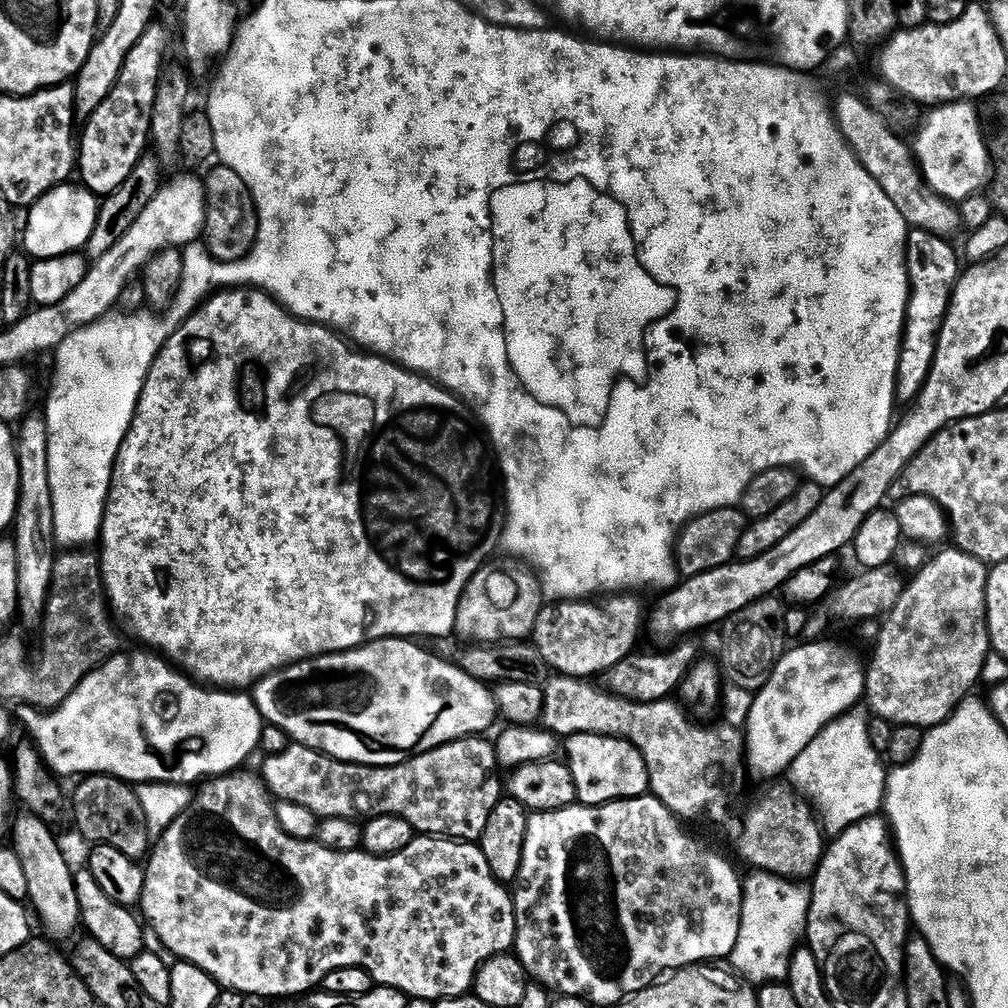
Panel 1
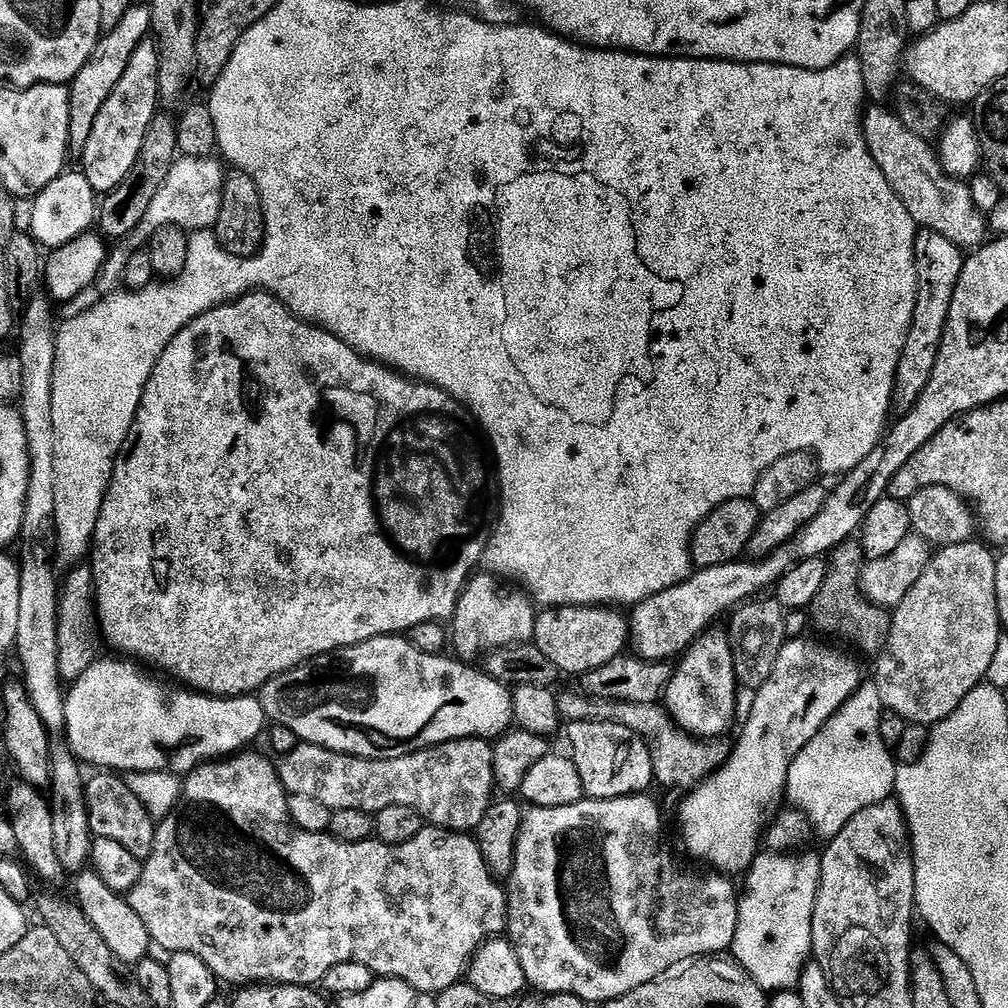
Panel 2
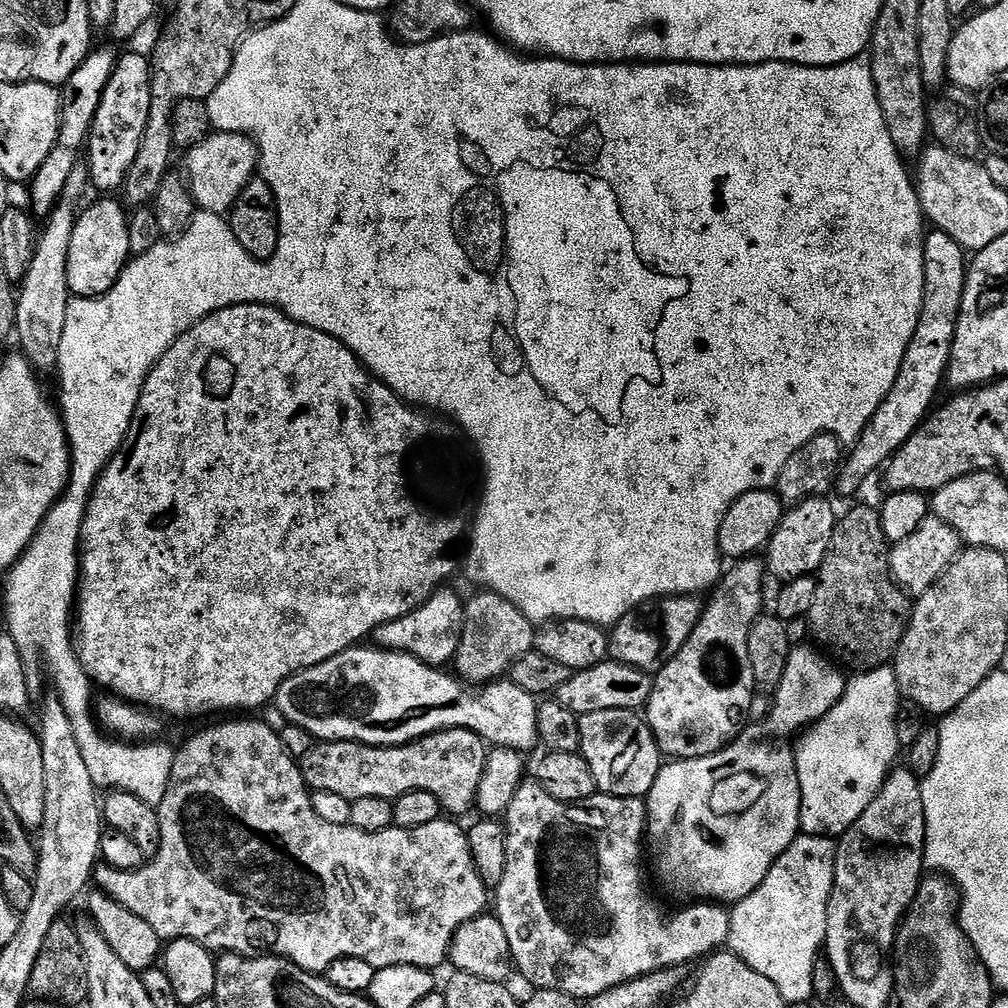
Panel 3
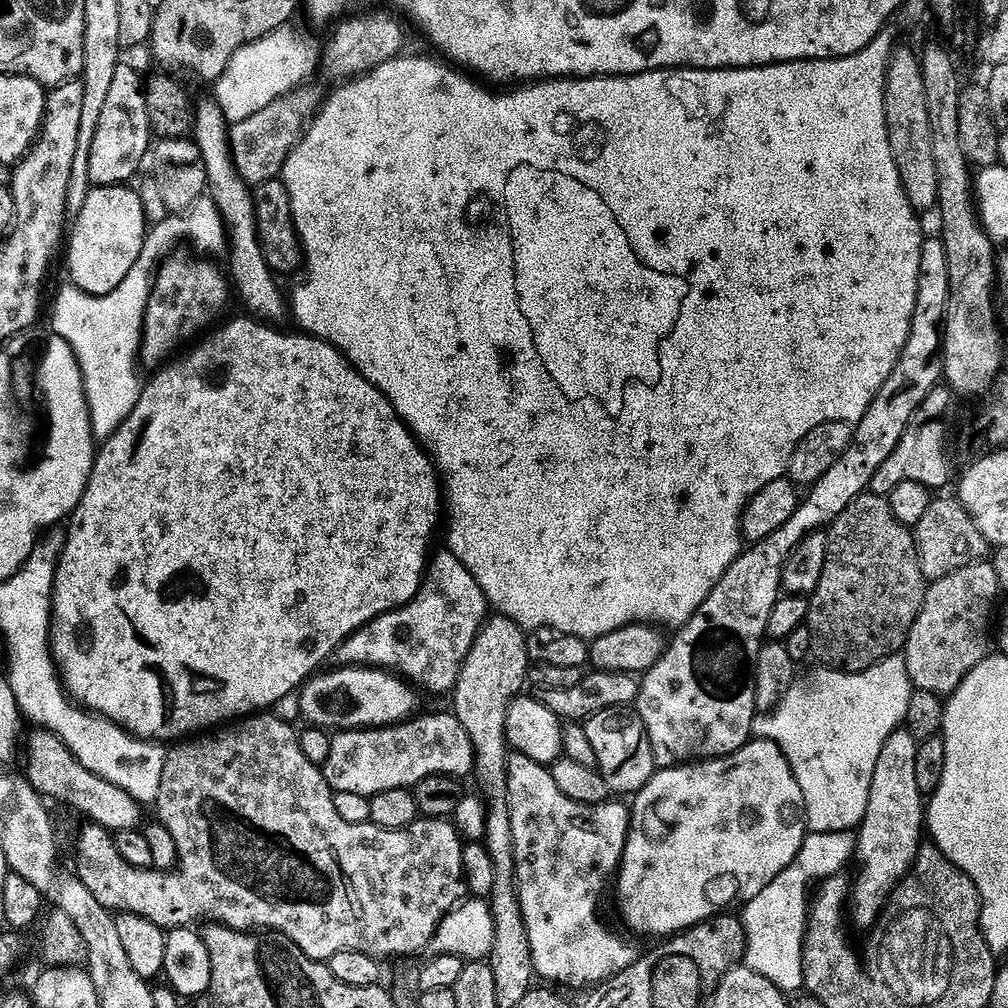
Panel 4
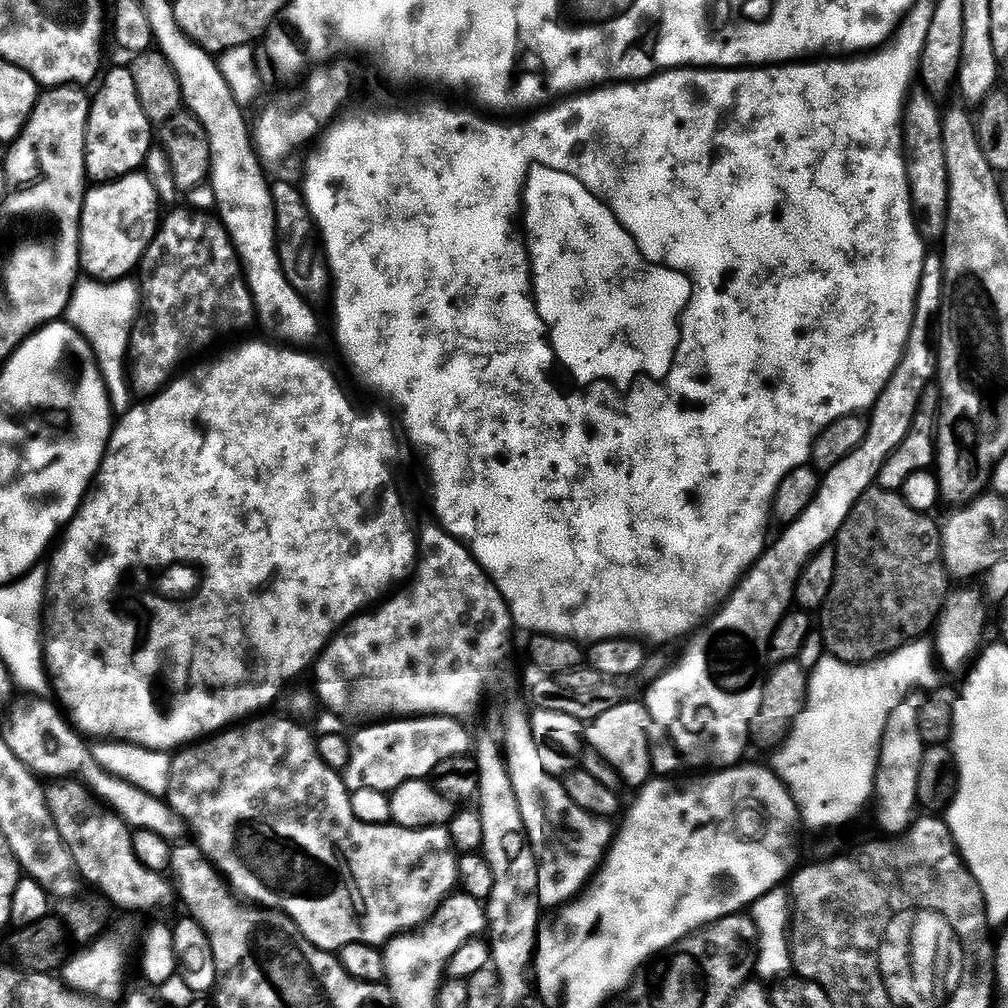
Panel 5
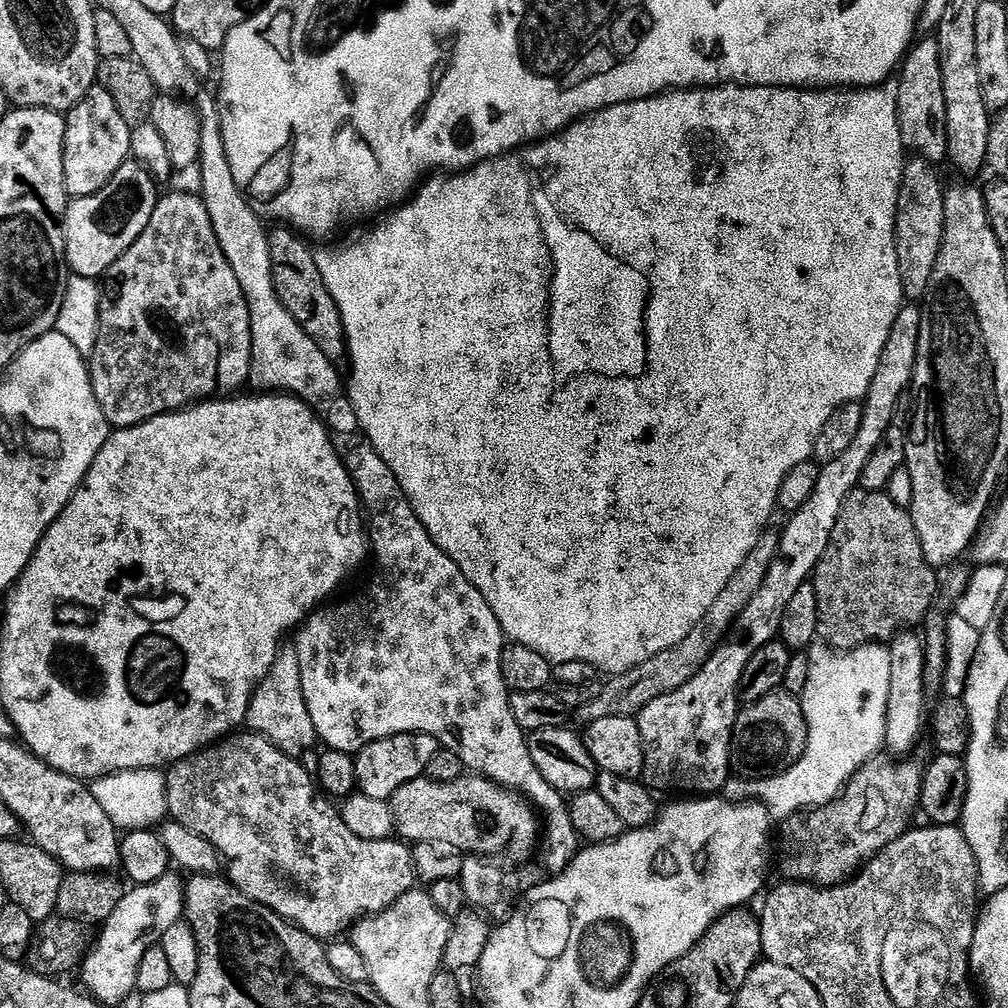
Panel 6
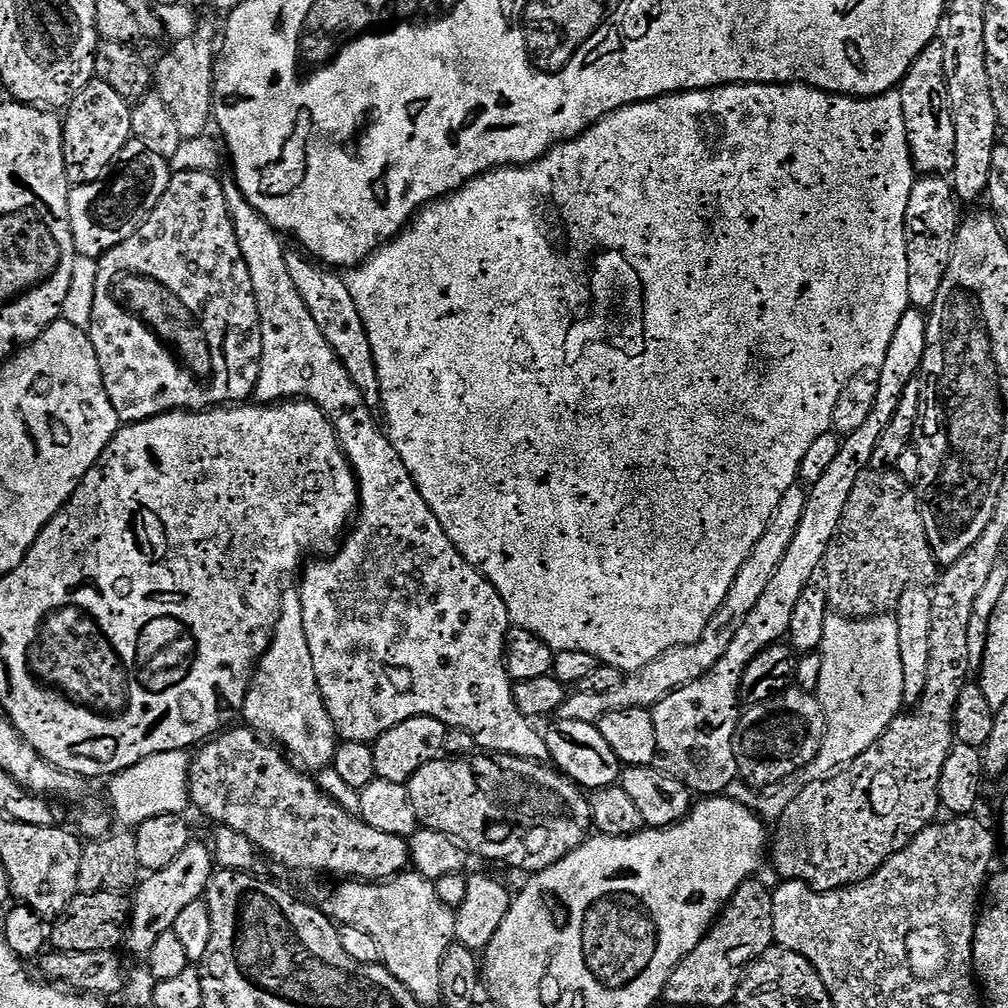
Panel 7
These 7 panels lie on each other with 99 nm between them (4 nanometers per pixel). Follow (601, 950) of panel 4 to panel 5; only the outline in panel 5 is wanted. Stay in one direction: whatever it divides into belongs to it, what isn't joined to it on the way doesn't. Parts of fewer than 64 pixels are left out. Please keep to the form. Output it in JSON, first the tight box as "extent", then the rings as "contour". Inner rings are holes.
{"extent":[513,775,614,906],"contour":[[[513,775],[514,798],[518,798],[518,810],[522,810],[522,822],[528,831],[528,840],[536,855],[538,866],[538,894],[541,905],[556,904],[563,906],[576,899],[584,891],[586,885],[596,875],[599,867],[608,855],[614,839],[612,820],[596,816],[574,802],[567,787],[560,784],[552,776],[519,776]]]}

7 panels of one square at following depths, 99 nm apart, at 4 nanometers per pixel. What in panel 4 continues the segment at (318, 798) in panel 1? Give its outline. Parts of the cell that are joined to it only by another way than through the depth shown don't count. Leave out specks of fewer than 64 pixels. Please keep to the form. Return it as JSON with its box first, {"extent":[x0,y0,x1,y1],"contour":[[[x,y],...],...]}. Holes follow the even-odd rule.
{"extent":[322,711,476,798],"contour":[[[451,711],[423,716],[390,728],[337,731],[331,737],[329,757],[322,765],[324,777],[333,793],[362,794],[371,798],[399,788],[415,789],[431,776],[471,777],[476,755],[470,734],[466,734],[462,722],[458,722]]]}

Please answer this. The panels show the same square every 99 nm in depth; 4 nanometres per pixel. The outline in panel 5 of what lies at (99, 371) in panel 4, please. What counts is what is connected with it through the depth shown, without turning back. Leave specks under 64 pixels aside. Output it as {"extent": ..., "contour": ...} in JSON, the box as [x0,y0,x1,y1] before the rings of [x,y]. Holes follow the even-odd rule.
{"extent":[67,278,142,409],"contour":[[[91,278],[77,283],[72,301],[68,303],[67,323],[83,334],[96,356],[96,365],[108,387],[108,394],[117,409],[129,407],[130,380],[126,375],[128,350],[132,342],[134,325],[142,308],[142,292],[135,279],[125,278],[115,282],[97,282]]]}

